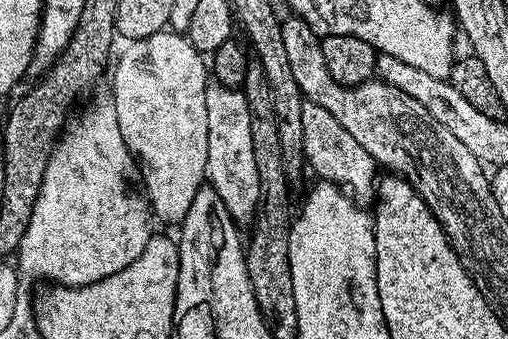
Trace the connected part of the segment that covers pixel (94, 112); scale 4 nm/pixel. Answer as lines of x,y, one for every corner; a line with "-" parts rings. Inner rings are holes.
95,93
77,114
78,119
74,118
62,130
55,144
44,172
43,186
32,212
31,223
16,251
17,269
25,277
27,274
30,278
46,278
42,280
60,286
87,286
96,280
113,278
121,270
131,269
152,237
152,218
147,203
141,197
138,199
136,195
130,194
126,187
132,155
120,136
113,97
109,93

